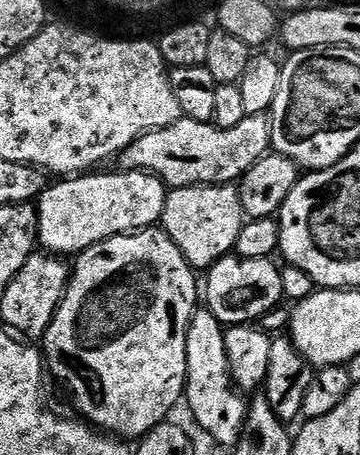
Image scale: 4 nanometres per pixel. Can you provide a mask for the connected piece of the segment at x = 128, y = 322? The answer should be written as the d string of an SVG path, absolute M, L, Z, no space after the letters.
M153 227L151 229L141 229L139 233L124 233L121 237L111 237L94 247L84 250L75 258L70 269L68 278L68 290L64 293L62 303L56 309L54 319L50 323L48 330L44 332L42 338L42 356L49 374L52 373L68 388L68 393L72 396L72 401L76 404L76 409L85 422L91 423L95 428L117 438L133 437L139 439L145 437L154 426L160 425L163 421L169 420L172 408L176 404L181 404L186 393L186 331L190 331L190 323L195 315L198 302L198 281L197 274L189 265L182 251L164 233L163 228Z

